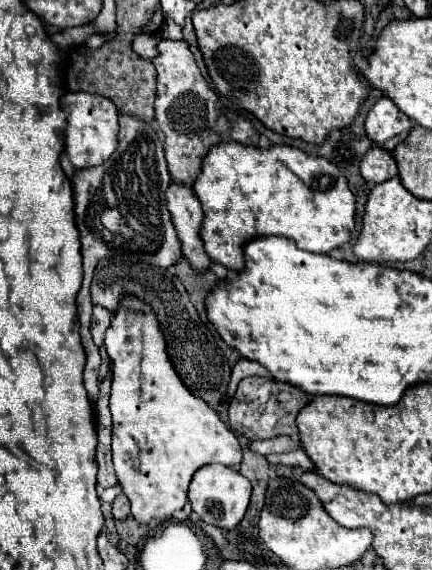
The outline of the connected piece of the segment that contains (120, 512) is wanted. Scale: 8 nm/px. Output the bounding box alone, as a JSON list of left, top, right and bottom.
[112,493,130,519]

